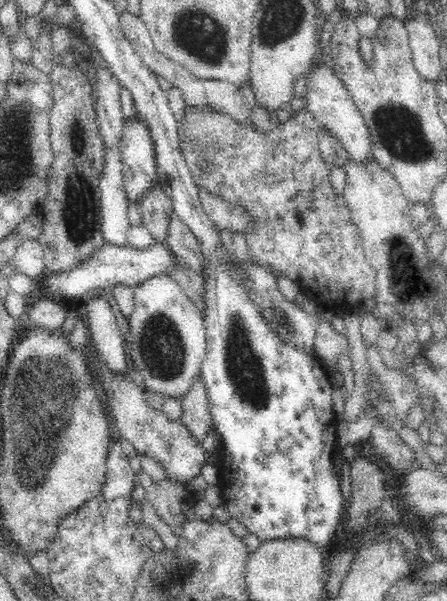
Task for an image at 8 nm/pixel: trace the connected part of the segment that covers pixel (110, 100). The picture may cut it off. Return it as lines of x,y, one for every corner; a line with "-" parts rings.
97,67
97,83
94,84
96,113
100,132
105,140
106,149
120,143
124,126
121,110
121,87
119,79
115,78
111,68

